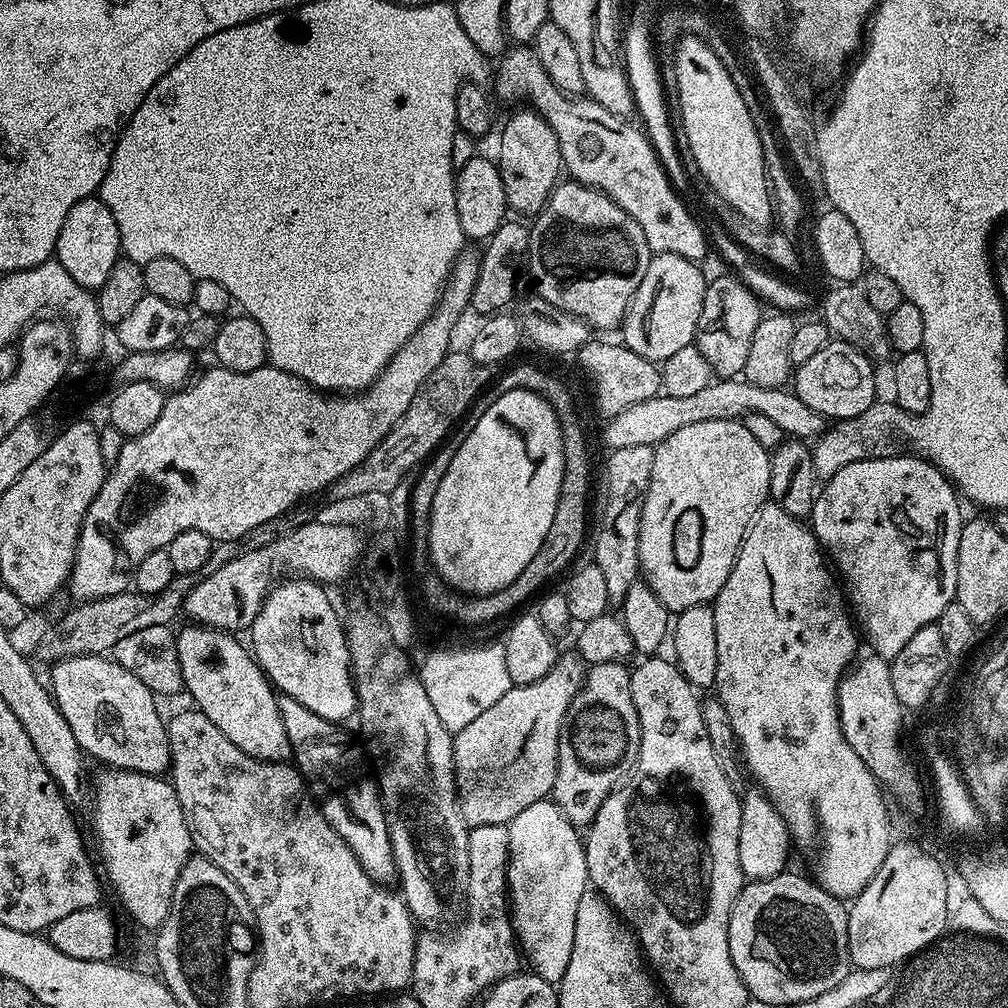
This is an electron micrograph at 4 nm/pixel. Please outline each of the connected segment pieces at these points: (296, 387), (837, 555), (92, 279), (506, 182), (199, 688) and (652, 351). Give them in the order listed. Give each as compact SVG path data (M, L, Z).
M465 250L460 253L459 258L452 264L448 280L444 283L443 290L440 291L440 301L437 302L431 316L426 318L426 322L422 322L422 326L418 326L418 330L414 330L414 334L410 334L410 338L406 338L406 342L396 351L394 358L390 358L387 366L380 371L380 377L366 389L351 394L325 395L319 388L313 388L302 378L298 378L281 368L265 366L258 370L239 372L229 368L211 366L212 368L206 369L201 376L199 373L183 388L173 391L165 399L162 414L158 414L158 422L154 422L154 426L150 426L150 430L146 430L146 434L129 436L125 439L122 454L118 456L118 462L111 465L110 471L105 475L102 486L94 498L94 502L90 502L90 510L86 510L84 521L80 527L78 546L76 547L76 563L72 565L72 574L68 577L66 585L66 592L73 596L73 601L105 599L107 596L122 595L129 591L134 580L134 573L142 562L142 558L146 558L146 554L150 554L154 550L167 548L168 543L174 538L178 538L178 534L182 530L202 530L202 534L206 534L213 542L238 539L245 532L253 530L254 526L259 526L262 522L269 521L270 518L282 515L284 511L290 510L293 505L301 503L302 498L308 498L304 496L312 496L315 492L320 491L320 493L323 493L338 478L342 478L348 471L354 470L379 446L386 433L400 421L402 414L406 414L406 410L410 407L410 402L414 402L414 394L418 394L422 382L426 382L426 378L430 378L430 374L434 374L434 370L442 363L442 358L448 356L450 349L453 347L452 335L456 332L456 323L459 322L460 315L464 311L466 313L469 311L472 303L474 282L478 282L479 265L479 251Z
M911 455L873 456L871 460L842 466L838 474L823 481L810 517L810 527L820 547L830 557L842 580L844 575L846 596L855 623L866 637L866 644L872 647L869 649L875 655L883 656L889 662L900 653L902 646L906 646L906 642L910 642L910 638L914 638L914 634L918 634L918 630L939 621L942 610L953 603L958 582L961 497L952 481L931 460Z
M99 195L82 198L82 202L76 203L70 214L66 214L66 222L62 222L54 259L74 278L74 282L78 282L78 286L98 290L102 282L106 282L110 270L114 270L121 256L118 222L114 222L110 206L106 206L106 202L102 202Z
M516 110L500 132L500 156L498 167L502 174L502 186L506 190L506 202L513 213L524 218L535 217L556 188L562 176L560 147L554 130L537 112Z
M195 622L185 625L176 632L176 649L186 692L196 703L193 705L206 714L206 718L210 718L210 722L214 722L214 726L218 726L238 750L275 764L287 761L292 747L290 738L286 738L286 726L282 726L282 714L276 701L278 692L256 663L255 655L245 645L244 649L233 633L206 628Z
M657 252L630 302L622 325L622 343L642 358L653 362L668 360L682 346L696 339L698 314L702 314L702 298L706 287L706 276L700 273L701 265L678 254Z

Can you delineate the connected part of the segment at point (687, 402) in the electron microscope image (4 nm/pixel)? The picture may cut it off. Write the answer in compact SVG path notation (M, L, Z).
M716 378L687 398L658 394L654 398L646 398L646 402L638 402L622 410L622 414L611 417L604 428L605 449L655 446L670 438L674 430L682 430L682 426L694 426L694 422L740 420L751 412L770 418L770 422L777 424L781 433L788 438L812 442L826 430L826 417L810 410L810 406L806 406L806 402L802 402L802 398L798 398L795 391L787 387L754 386L743 378Z

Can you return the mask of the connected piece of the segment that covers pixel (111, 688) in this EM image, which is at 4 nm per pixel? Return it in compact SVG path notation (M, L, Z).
M107 655L69 657L53 663L50 670L52 698L62 718L66 718L66 723L70 725L70 730L74 730L74 738L80 743L80 749L91 759L93 756L101 760L101 765L109 768L123 768L147 776L163 777L171 769L174 749L168 737L168 724L160 717L156 693L149 690L142 678L130 674L130 670Z

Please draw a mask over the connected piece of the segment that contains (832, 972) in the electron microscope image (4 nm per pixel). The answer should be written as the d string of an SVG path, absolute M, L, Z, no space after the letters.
M793 870L774 878L745 883L730 914L730 958L746 986L749 997L769 1006L798 1006L834 990L848 976L848 908L837 897L820 887L815 879L807 880Z

